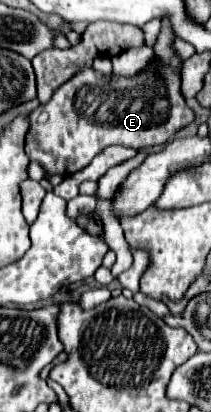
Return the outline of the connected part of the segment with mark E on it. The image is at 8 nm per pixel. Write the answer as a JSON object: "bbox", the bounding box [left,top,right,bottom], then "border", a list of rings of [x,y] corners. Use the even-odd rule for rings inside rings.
{"bbox":[26,22,194,178],"border":[[[162,22],[160,36],[154,44],[156,62],[150,70],[132,78],[102,76],[84,68],[72,80],[62,84],[52,100],[30,114],[30,132],[26,132],[26,156],[44,168],[44,178],[74,174],[110,144],[132,146],[136,150],[166,144],[178,130],[194,120],[180,92],[182,62],[170,48],[174,34],[168,22]]]}

